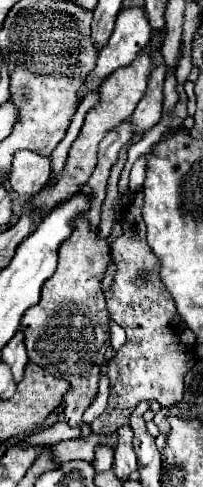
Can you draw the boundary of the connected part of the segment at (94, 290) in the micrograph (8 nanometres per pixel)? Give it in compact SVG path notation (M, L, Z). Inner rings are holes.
M85 216L77 220L77 232L59 248L57 272L45 282L39 304L29 308L21 318L21 330L25 334L27 356L33 364L39 364L49 374L65 378L71 384L71 392L65 398L65 422L79 426L83 410L93 402L99 368L105 360L105 348L109 344L107 308L99 282L109 262L109 246L97 238L97 232L89 236L85 228Z

